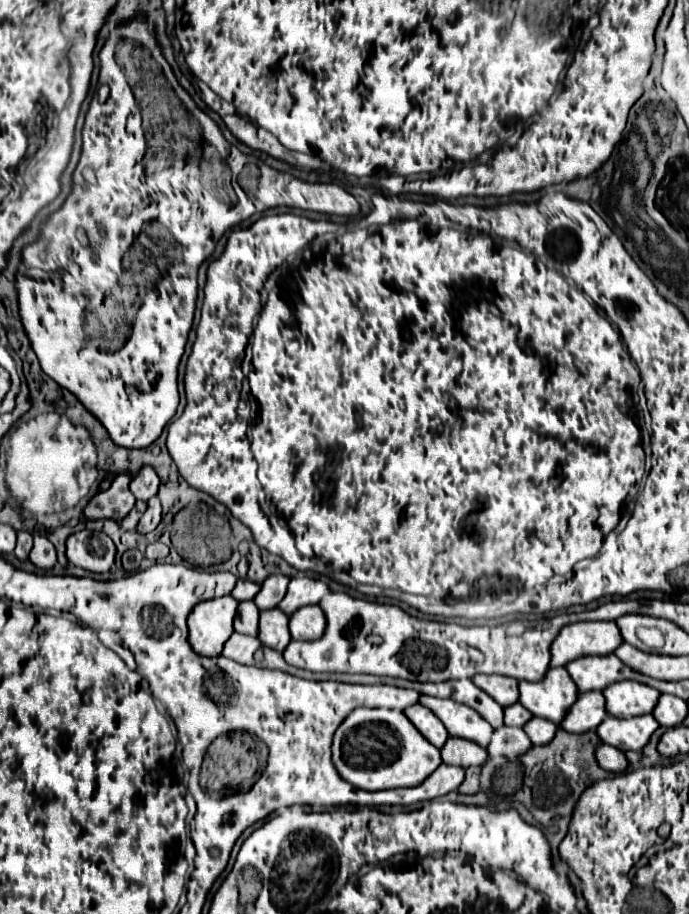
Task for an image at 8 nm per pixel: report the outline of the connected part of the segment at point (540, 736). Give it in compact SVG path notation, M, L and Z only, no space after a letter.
M532 717L522 729L530 737L532 745L546 745L546 743L550 743L550 739L554 739L558 725L550 723L548 719L542 719L542 717Z

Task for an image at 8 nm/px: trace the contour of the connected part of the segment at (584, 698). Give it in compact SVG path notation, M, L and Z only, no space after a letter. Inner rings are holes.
M600 691L578 693L574 707L566 711L566 719L562 719L560 727L570 733L586 733L596 729L606 717L604 695Z

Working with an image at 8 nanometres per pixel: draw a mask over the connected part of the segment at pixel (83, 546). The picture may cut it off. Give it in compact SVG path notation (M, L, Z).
M78 531L66 541L66 557L76 567L82 567L92 573L110 571L114 565L116 545L106 533L94 531Z

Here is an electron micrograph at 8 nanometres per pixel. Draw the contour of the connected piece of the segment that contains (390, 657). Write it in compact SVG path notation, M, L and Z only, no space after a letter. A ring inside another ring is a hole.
M346 591L328 593L320 601L320 607L326 615L324 635L318 641L290 641L284 651L284 659L290 665L308 671L370 673L432 683L464 679L476 673L496 673L518 681L538 681L550 667L550 643L564 625L576 621L616 621L626 613L640 613L638 601L612 601L592 611L528 621L524 633L508 635L508 623L494 627L462 627L456 623L422 621L404 613L396 605L354 599ZM470 647L484 653L482 663L474 663L470 659Z

